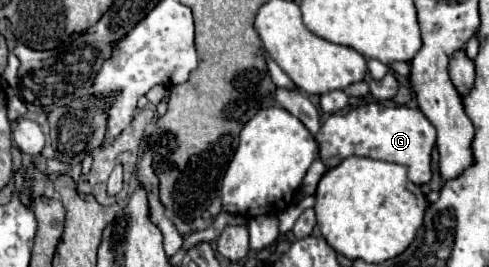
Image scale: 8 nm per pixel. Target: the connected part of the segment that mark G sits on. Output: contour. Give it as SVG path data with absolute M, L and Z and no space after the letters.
M369 102L349 112L331 114L317 132L317 144L327 170L339 166L349 156L365 156L405 166L409 182L417 186L431 180L431 150L435 146L435 132L433 124L423 116L419 108Z

